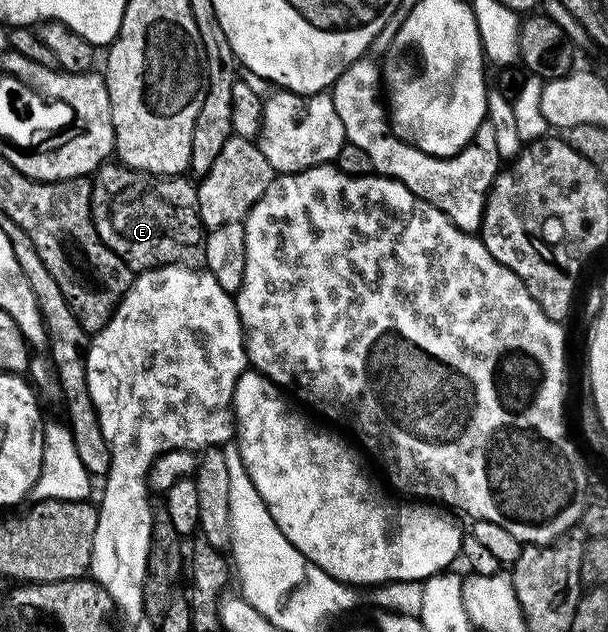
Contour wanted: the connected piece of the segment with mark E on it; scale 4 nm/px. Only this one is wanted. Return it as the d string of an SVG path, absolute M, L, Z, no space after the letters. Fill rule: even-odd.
M107 162L100 167L99 171L94 173L93 179L91 180L91 217L93 218L93 226L97 230L97 234L101 238L101 242L105 242L109 246L109 250L113 250L115 253L120 256L121 254L145 254L147 258L163 258L163 265L169 264L169 258L173 256L173 252L179 256L179 258L183 258L183 263L186 260L195 260L199 263L200 266L206 265L207 259L205 258L205 229L203 223L201 222L201 214L199 213L199 208L181 208L179 210L179 206L171 206L169 202L163 202L163 196L161 196L161 192L157 190L157 182L151 182L151 176L149 177L149 182L145 182L145 184L139 184L139 186L135 186L135 188L131 188L129 190L129 186L125 188L125 190L121 190L121 192L109 192L107 190L107 184L111 184L113 188L117 186L117 182L113 182L113 162ZM185 220L187 222L193 222L193 226L195 228L187 228L187 226L183 226L185 224Z

